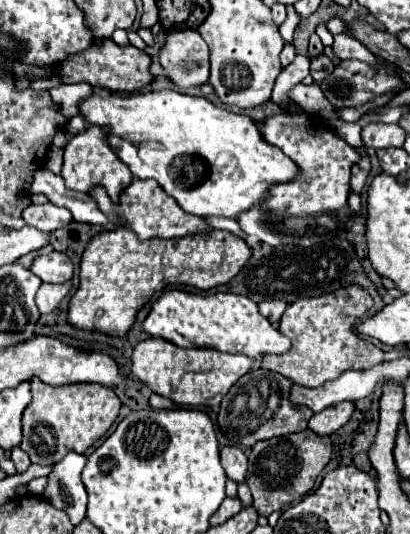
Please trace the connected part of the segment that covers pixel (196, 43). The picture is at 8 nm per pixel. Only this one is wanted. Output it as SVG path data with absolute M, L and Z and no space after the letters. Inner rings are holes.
M176 29L160 51L160 63L172 83L194 87L208 81L210 49L196 29Z

